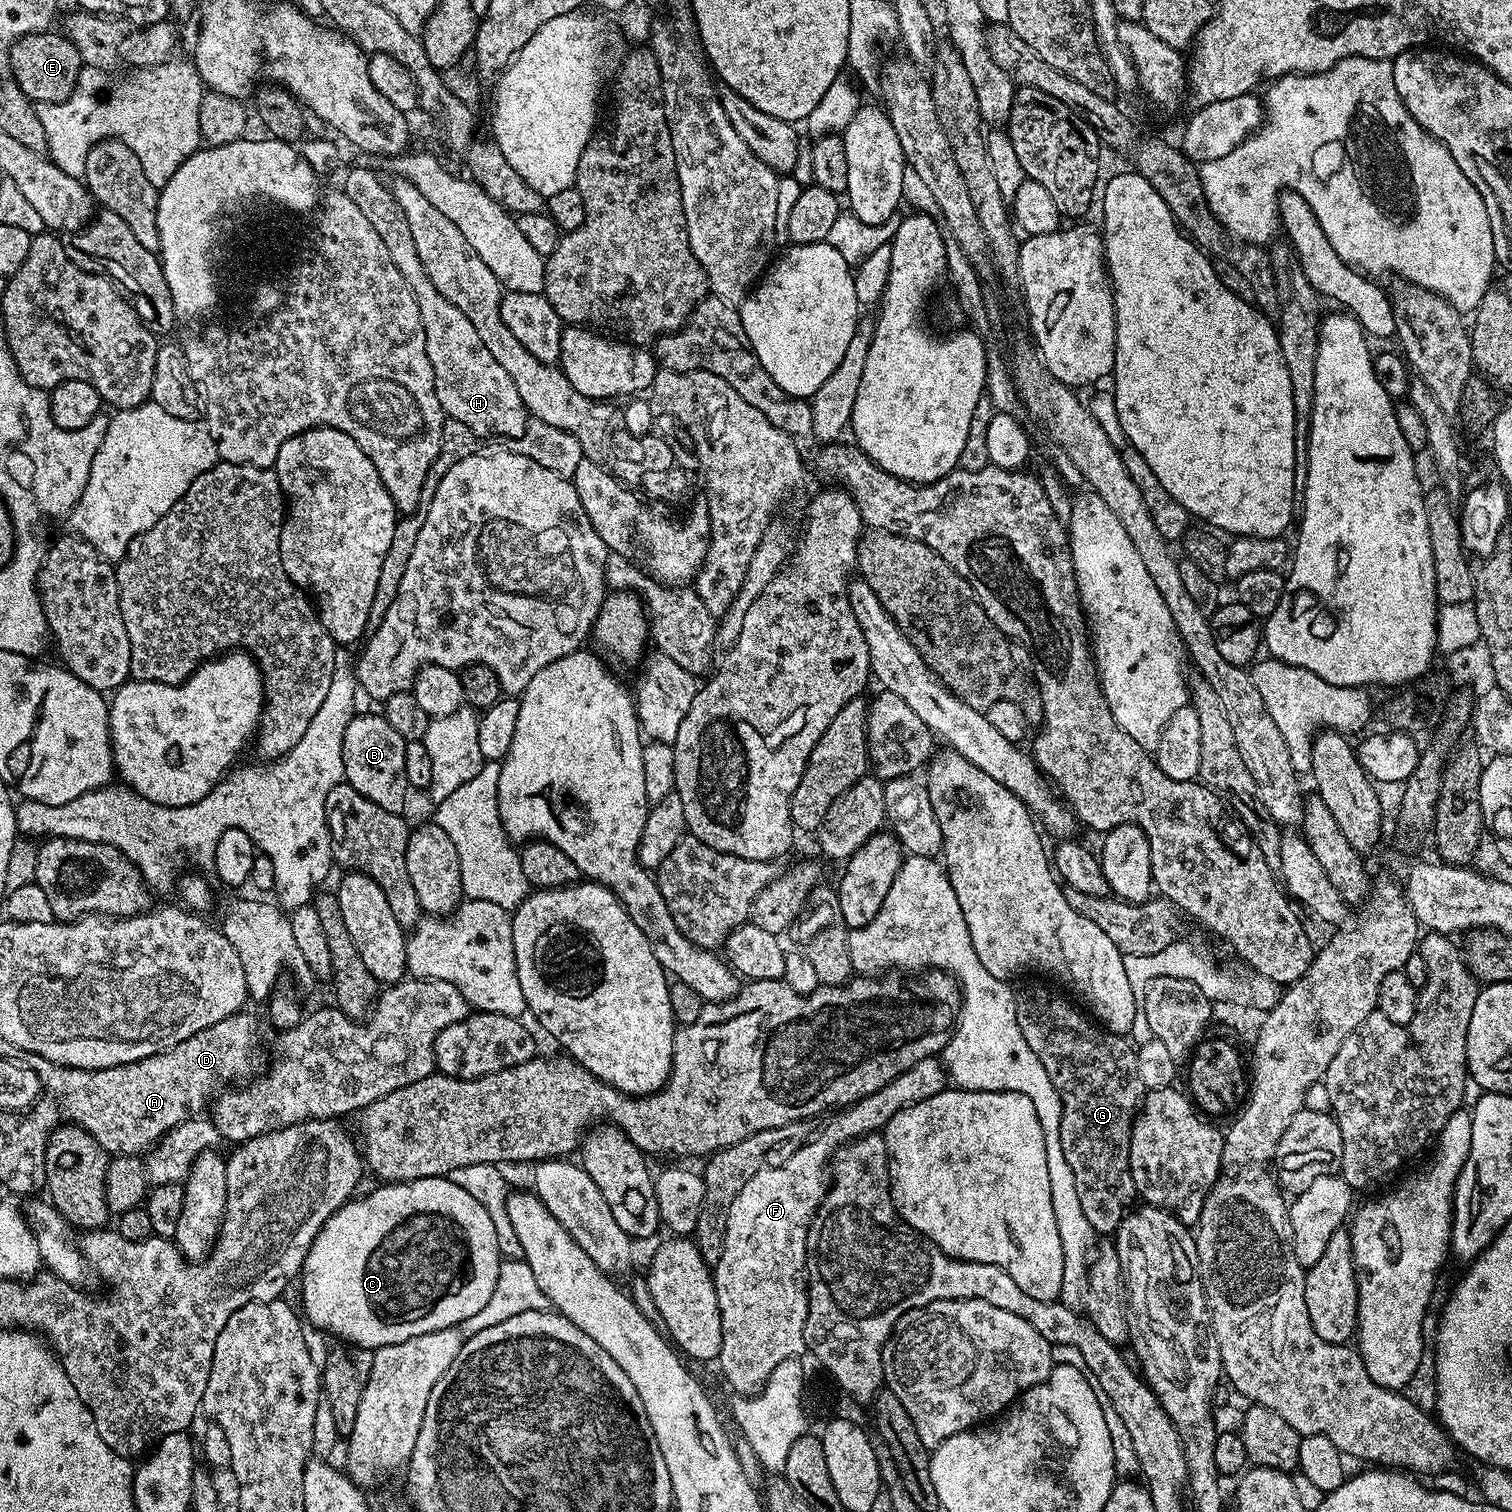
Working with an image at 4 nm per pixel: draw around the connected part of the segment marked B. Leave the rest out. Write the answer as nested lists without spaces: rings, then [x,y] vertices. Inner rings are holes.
[[[357,714],[346,726],[346,734],[342,738],[342,766],[344,780],[358,794],[370,798],[382,810],[403,813],[404,799],[410,793],[410,785],[406,778],[406,742],[398,729],[390,723],[384,714],[363,716]]]

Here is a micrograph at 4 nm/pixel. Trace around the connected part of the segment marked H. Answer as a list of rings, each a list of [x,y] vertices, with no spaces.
[[[397,214],[393,220],[375,221],[375,226],[380,231],[381,238],[385,240],[389,248],[389,258],[394,262],[394,266],[405,276],[406,282],[410,285],[416,295],[418,306],[421,308],[421,318],[425,328],[426,348],[429,352],[430,362],[433,364],[434,378],[438,401],[449,421],[456,421],[468,427],[476,438],[482,436],[519,436],[523,437],[530,423],[530,413],[523,400],[523,394],[516,385],[513,378],[498,362],[496,353],[484,345],[478,330],[474,330],[474,322],[466,318],[458,306],[454,306],[443,294],[430,282],[422,262],[418,258],[418,250],[414,244],[414,238],[410,232],[410,226],[403,215]]]

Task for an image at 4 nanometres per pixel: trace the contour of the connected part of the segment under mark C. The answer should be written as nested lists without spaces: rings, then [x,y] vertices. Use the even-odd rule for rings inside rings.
[[[447,1176],[422,1177],[420,1180],[385,1183],[385,1188],[376,1188],[369,1196],[361,1200],[352,1198],[347,1204],[341,1204],[330,1219],[324,1221],[320,1232],[306,1254],[302,1275],[298,1284],[304,1287],[304,1312],[308,1320],[316,1328],[324,1332],[333,1332],[360,1348],[375,1350],[385,1348],[398,1342],[406,1342],[418,1334],[426,1334],[434,1330],[442,1330],[446,1326],[463,1325],[464,1320],[475,1321],[476,1315],[486,1302],[490,1302],[490,1294],[494,1294],[494,1286],[498,1282],[498,1270],[502,1263],[502,1253],[498,1244],[498,1236],[491,1223],[486,1207],[478,1202],[474,1195],[467,1193],[462,1186],[455,1185]]]

